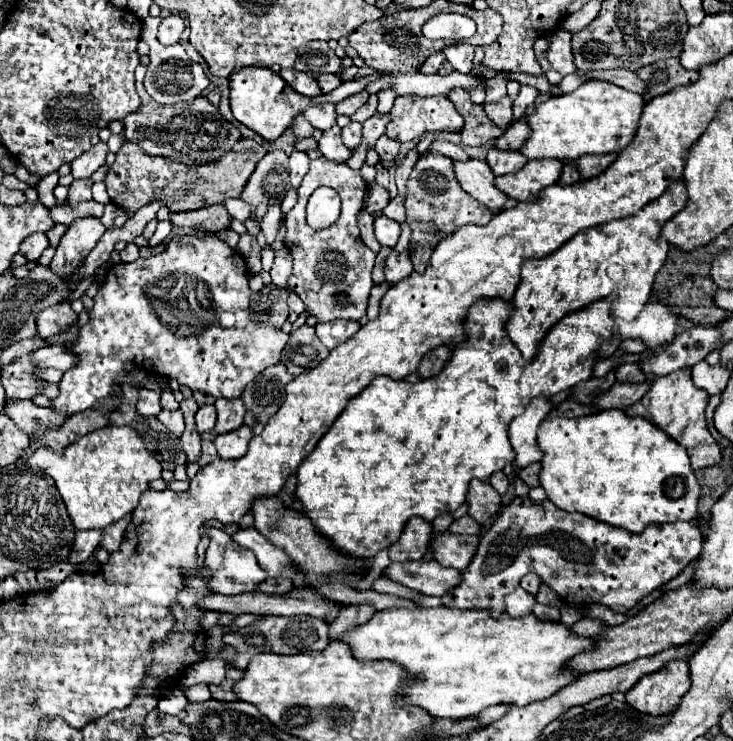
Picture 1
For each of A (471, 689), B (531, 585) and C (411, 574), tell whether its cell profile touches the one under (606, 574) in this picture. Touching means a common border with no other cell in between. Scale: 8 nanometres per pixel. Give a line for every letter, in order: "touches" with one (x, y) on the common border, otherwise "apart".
A: touches (489, 609)
B: touches (525, 589)
C: touches (454, 587)

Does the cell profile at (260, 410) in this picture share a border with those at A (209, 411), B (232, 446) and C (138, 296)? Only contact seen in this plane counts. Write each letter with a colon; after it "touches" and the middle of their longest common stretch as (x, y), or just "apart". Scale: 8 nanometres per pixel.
A: apart
B: touches (250, 428)
C: touches (257, 375)

